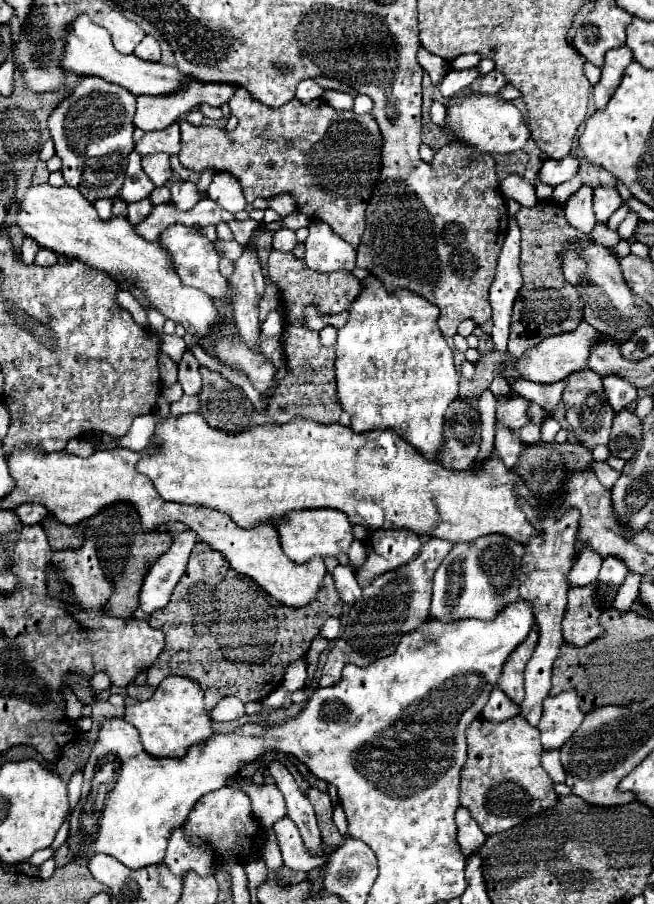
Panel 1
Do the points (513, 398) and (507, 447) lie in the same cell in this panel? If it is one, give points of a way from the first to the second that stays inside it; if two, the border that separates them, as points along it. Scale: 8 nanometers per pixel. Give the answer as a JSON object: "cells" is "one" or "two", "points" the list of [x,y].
{"cells":"two","points":[[498,425],[507,427],[508,429],[511,429],[513,432],[518,433]]}

